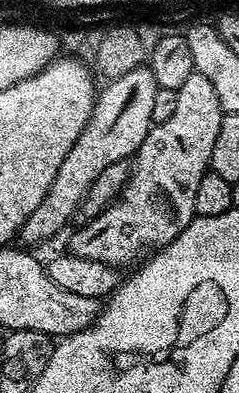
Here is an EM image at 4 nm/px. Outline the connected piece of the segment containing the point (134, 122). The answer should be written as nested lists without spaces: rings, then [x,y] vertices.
[[[148,64],[135,67],[135,71],[127,71],[127,75],[114,77],[106,85],[109,86],[102,93],[100,90],[96,94],[93,114],[83,127],[79,139],[71,151],[67,151],[63,163],[59,163],[59,171],[55,179],[51,179],[51,187],[47,195],[43,195],[43,203],[31,211],[21,228],[19,237],[26,241],[26,246],[37,245],[40,241],[55,236],[73,216],[76,218],[81,201],[100,172],[112,163],[129,161],[154,126],[151,110],[155,107],[158,88],[155,75],[151,75]]]

